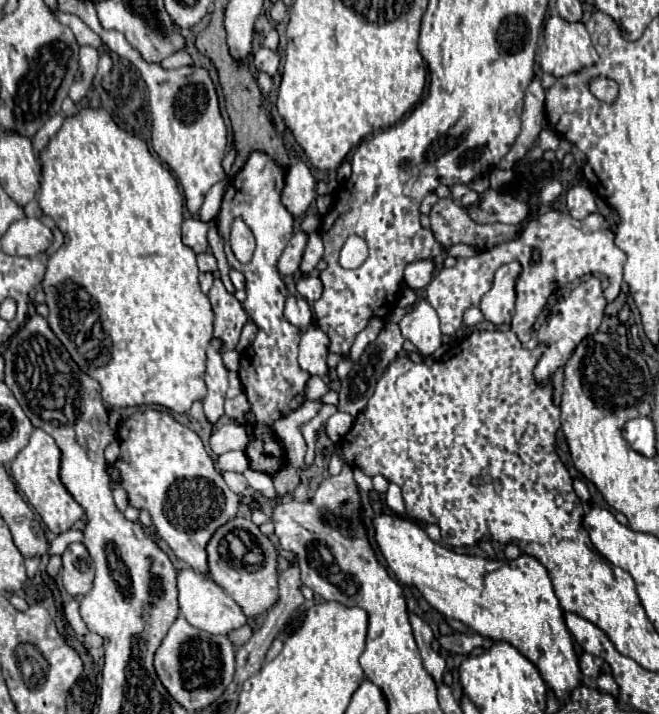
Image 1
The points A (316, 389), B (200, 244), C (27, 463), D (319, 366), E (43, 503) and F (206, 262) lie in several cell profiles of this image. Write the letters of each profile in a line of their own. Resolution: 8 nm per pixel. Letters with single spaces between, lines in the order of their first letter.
A
B
C E
D
F

